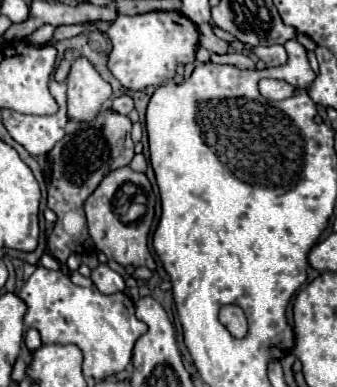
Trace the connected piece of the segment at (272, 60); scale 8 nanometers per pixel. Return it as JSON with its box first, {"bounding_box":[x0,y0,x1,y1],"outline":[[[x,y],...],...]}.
{"bounding_box":[251,46,287,68],"outline":[[[251,46],[251,52],[261,58],[267,68],[277,68],[277,66],[283,66],[287,62],[287,52],[283,46]]]}

